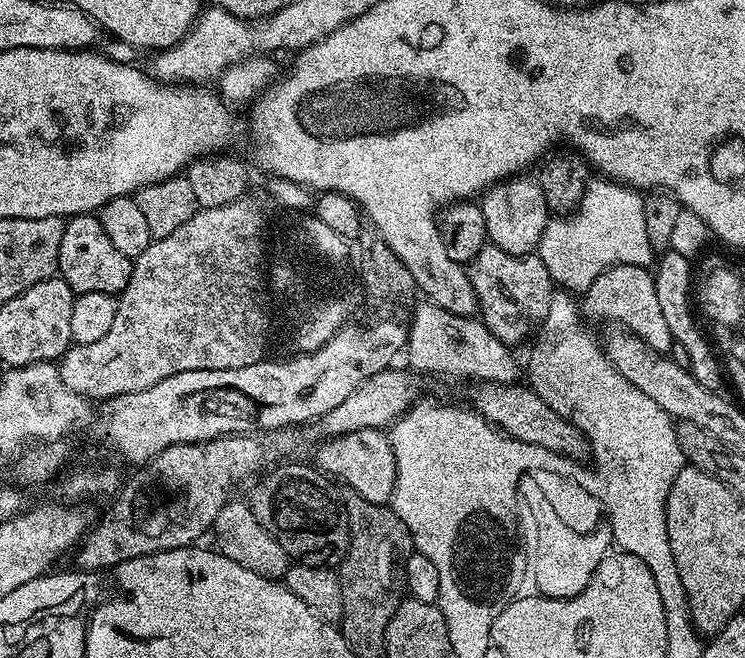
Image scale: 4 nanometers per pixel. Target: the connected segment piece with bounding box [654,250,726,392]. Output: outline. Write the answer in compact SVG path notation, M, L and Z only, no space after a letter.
M671 250L665 251L659 257L659 260L655 265L654 275L656 289L658 290L658 303L662 314L666 317L666 326L670 326L673 341L686 349L686 354L690 358L688 371L692 373L692 376L698 378L698 382L702 382L702 386L706 386L706 390L720 392L723 389L723 384L726 384L726 372L722 367L721 357L718 355L717 349L710 343L710 340L710 345L708 345L703 330L696 325L696 320L692 317L692 296L694 300L693 261L687 260L682 254Z

